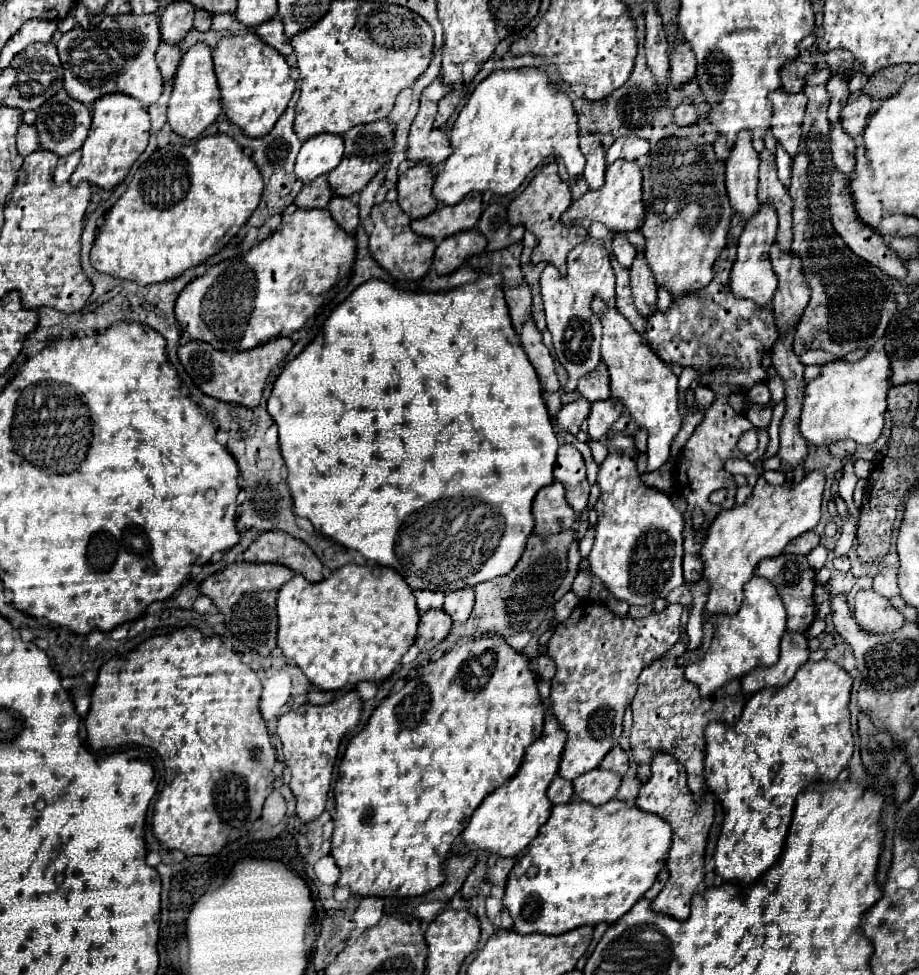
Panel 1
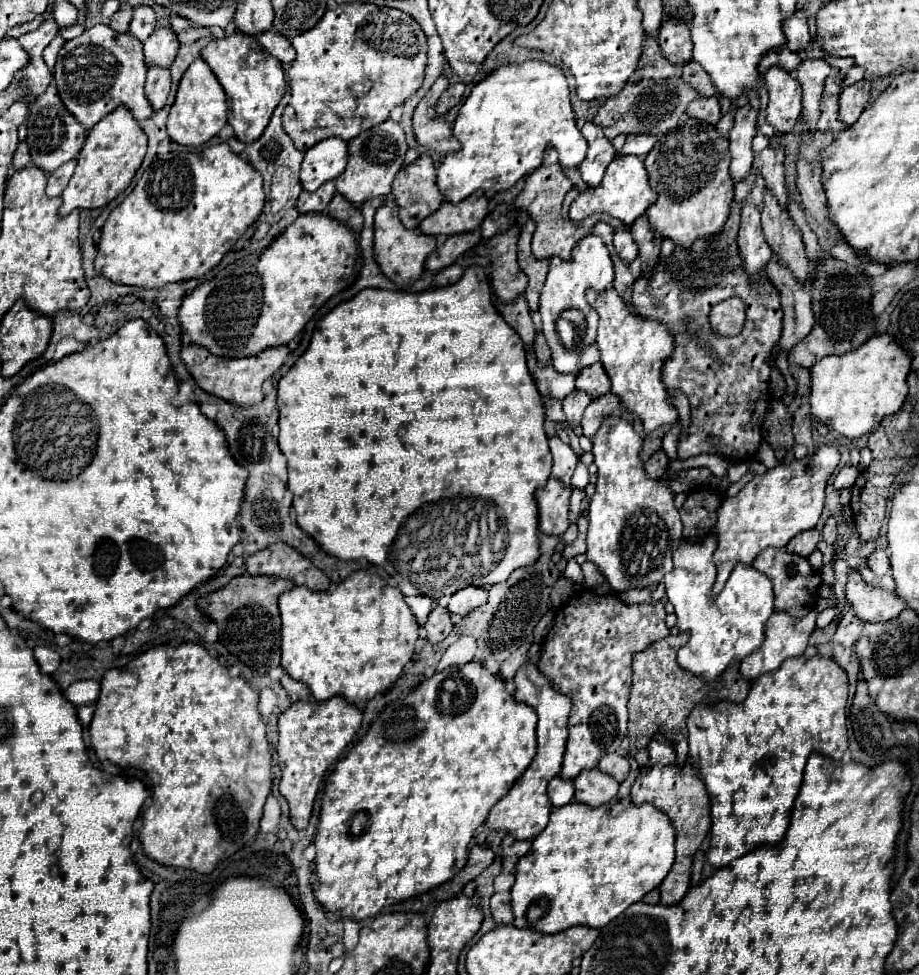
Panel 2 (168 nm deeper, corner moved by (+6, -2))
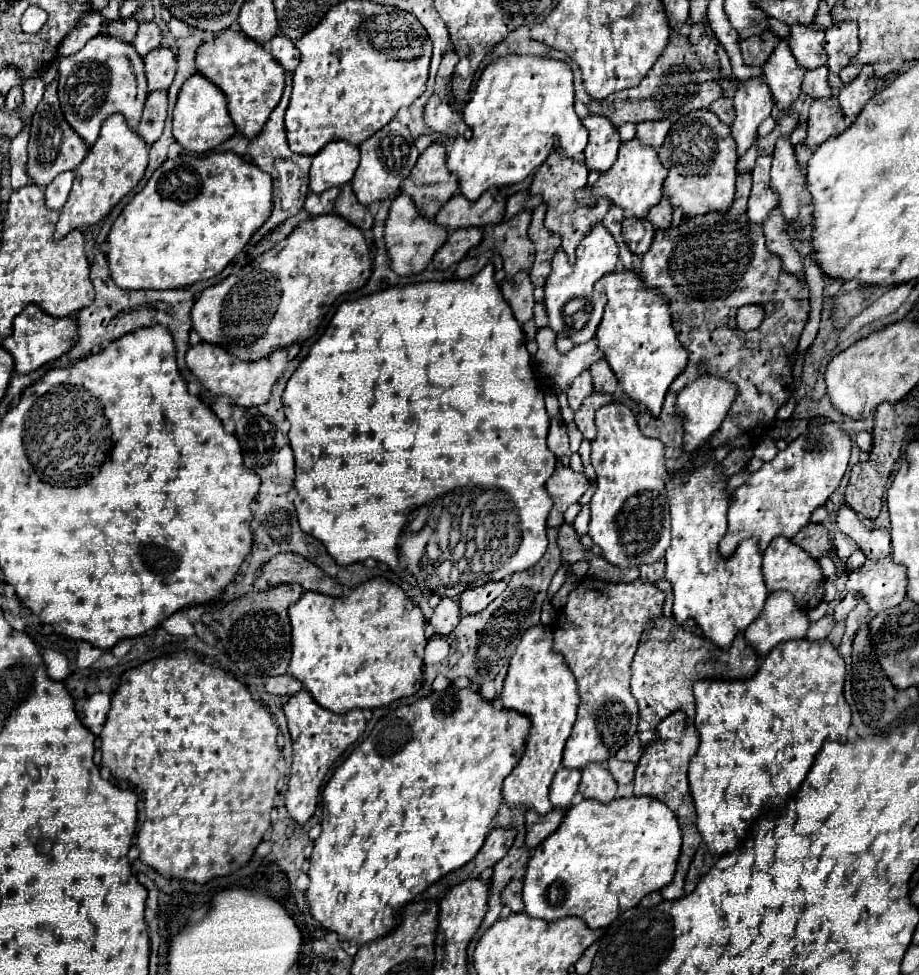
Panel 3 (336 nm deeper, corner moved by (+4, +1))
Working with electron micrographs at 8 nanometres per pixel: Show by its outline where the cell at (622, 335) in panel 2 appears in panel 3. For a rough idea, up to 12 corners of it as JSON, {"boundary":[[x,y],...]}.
{"boundary":[[636,272],[604,280],[598,348],[658,418],[688,352]]}

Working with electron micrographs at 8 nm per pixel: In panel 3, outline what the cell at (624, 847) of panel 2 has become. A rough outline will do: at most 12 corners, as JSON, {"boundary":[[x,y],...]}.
{"boundary":[[582,800],[534,848],[524,912],[606,928],[672,880],[676,814]]}

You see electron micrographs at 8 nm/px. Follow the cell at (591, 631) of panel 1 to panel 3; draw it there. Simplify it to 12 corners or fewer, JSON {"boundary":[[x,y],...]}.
{"boundary":[[588,576],[554,628],[580,688],[562,758],[636,734],[630,662],[662,590]]}

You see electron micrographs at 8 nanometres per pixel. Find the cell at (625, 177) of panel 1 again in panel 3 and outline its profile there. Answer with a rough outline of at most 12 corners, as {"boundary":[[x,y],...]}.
{"boundary":[[620,146],[614,166],[580,206],[608,198],[644,218],[660,202],[666,170],[656,150]]}

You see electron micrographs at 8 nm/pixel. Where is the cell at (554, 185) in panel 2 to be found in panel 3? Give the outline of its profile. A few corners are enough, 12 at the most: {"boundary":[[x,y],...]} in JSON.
{"boundary":[[554,150],[530,196],[546,204],[544,226],[574,260],[580,240],[606,212],[582,214],[574,200],[588,168]]}

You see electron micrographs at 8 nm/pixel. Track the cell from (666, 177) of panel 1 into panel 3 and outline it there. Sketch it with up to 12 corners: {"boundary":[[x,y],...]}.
{"boundary":[[708,108],[674,122],[658,150],[664,196],[684,218],[724,212],[736,142]]}

